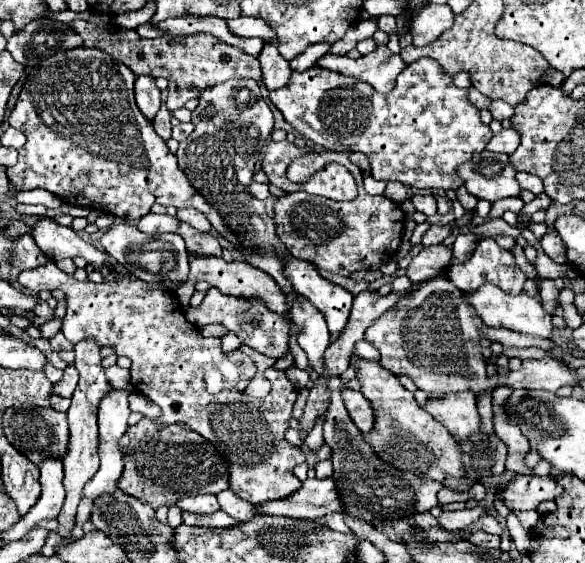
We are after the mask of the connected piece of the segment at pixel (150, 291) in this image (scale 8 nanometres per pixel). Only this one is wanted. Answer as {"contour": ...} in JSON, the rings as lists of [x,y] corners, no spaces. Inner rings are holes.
{"contour":[[[54,261],[48,265],[36,267],[32,271],[22,271],[18,275],[18,283],[26,287],[28,291],[54,291],[60,289],[66,295],[68,311],[62,323],[62,333],[70,343],[78,343],[80,339],[94,339],[100,343],[100,347],[112,347],[116,355],[124,355],[132,361],[130,375],[132,375],[132,387],[134,391],[142,393],[146,399],[160,405],[162,415],[156,419],[162,427],[172,423],[184,423],[192,431],[200,433],[204,439],[208,439],[230,463],[230,489],[240,495],[242,499],[260,505],[266,501],[284,499],[292,493],[296,493],[302,487],[302,481],[296,479],[292,473],[292,467],[296,463],[304,463],[304,453],[284,441],[284,433],[288,431],[288,421],[292,419],[292,407],[296,401],[296,387],[286,379],[284,371],[266,369],[266,377],[272,383],[272,391],[266,399],[254,399],[246,395],[246,387],[250,379],[256,373],[254,361],[244,355],[240,349],[224,353],[222,343],[216,337],[202,337],[200,331],[186,321],[182,313],[182,305],[178,303],[174,291],[162,289],[158,283],[146,283],[140,281],[134,275],[120,275],[116,269],[108,269],[108,275],[104,275],[102,283],[92,281],[76,281],[74,277],[66,275],[56,267]]]}

